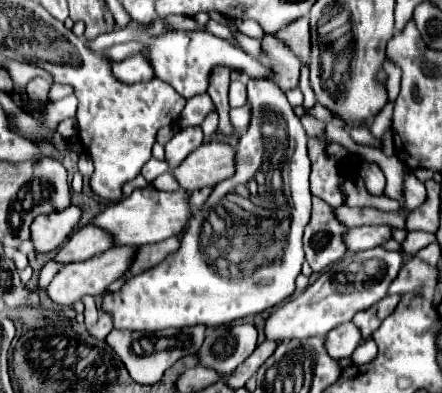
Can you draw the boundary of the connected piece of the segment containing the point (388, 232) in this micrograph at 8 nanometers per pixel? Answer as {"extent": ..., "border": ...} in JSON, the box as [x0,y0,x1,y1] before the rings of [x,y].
{"extent":[346,225,392,251],"border":[[[374,225],[374,227],[354,227],[346,233],[346,245],[350,251],[364,251],[378,247],[392,239],[392,227],[388,225]]]}

